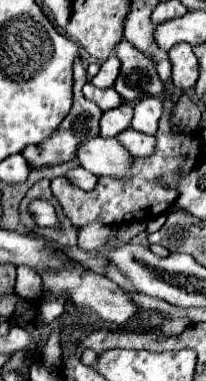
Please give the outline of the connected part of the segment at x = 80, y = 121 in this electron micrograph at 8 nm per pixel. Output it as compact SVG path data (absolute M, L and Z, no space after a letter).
M77 59L75 65L73 65L73 105L71 105L71 113L63 119L63 123L57 127L57 131L47 141L41 141L41 145L27 145L21 151L31 167L59 165L59 163L71 161L71 159L75 159L75 153L77 153L77 147L79 147L81 141L99 135L99 119L101 119L103 111L93 101L87 101L83 97L81 89L83 89L85 83L87 83L87 73L85 73L85 67L83 67L81 59Z

